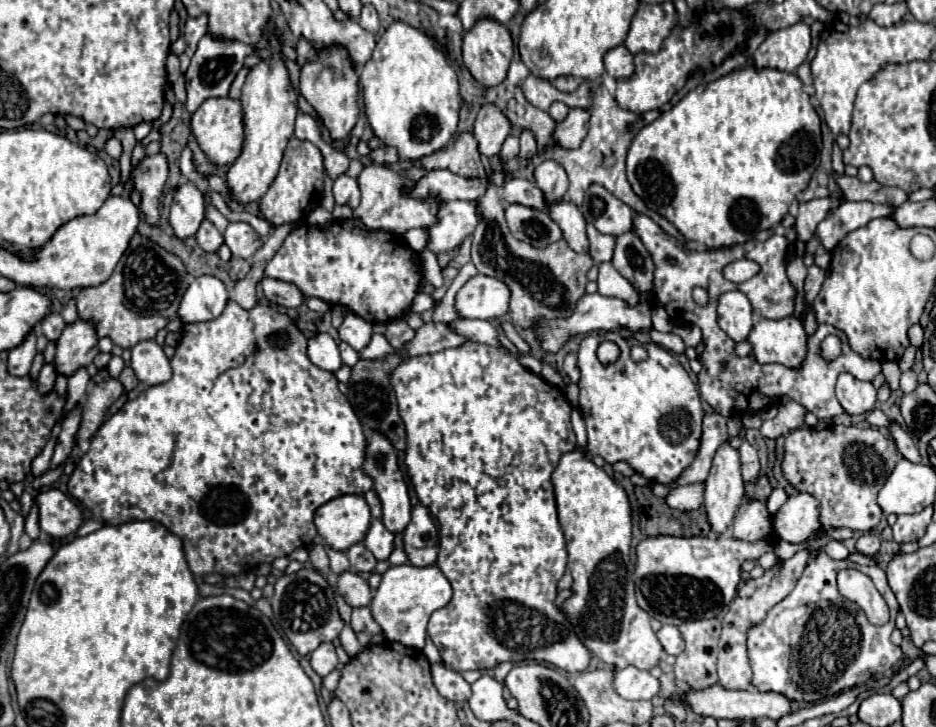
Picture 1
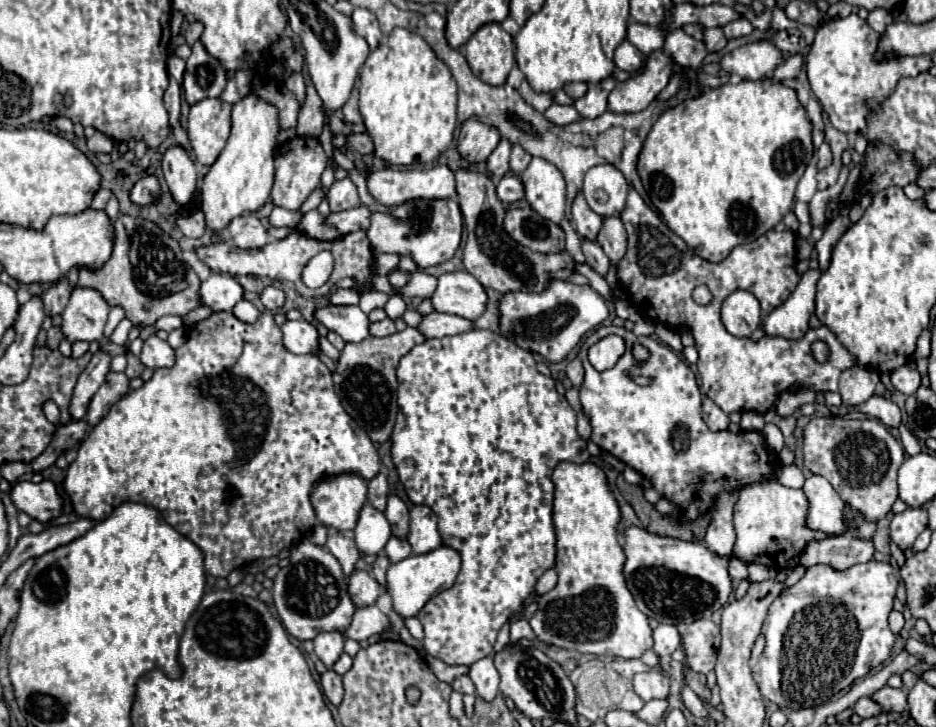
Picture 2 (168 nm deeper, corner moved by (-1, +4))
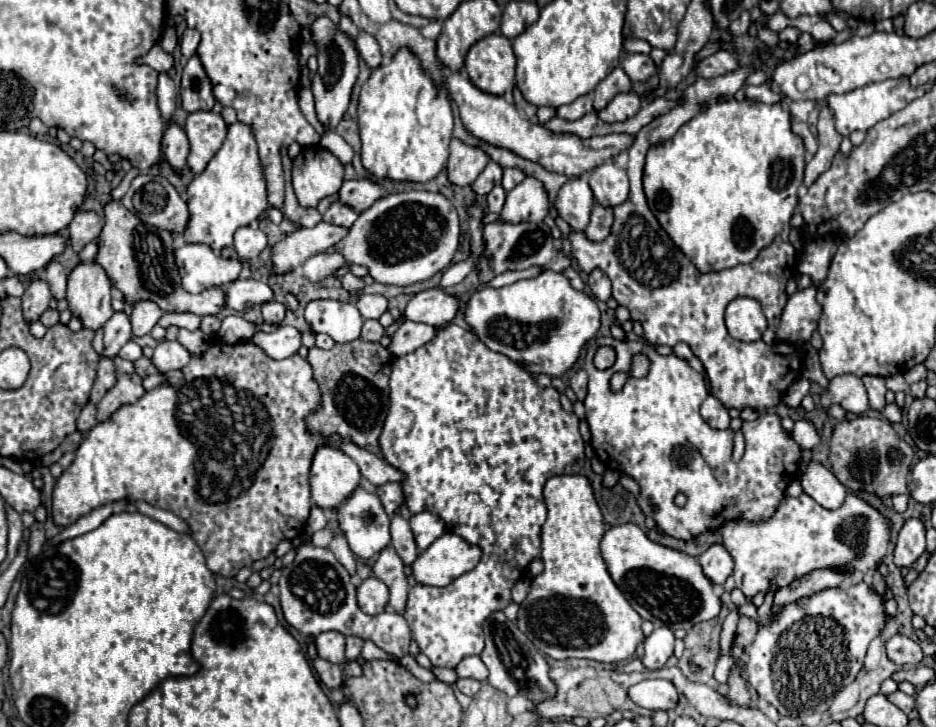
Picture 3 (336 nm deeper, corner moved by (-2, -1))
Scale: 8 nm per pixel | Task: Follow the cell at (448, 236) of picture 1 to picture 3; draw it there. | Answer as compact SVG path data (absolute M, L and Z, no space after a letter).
M401 191L401 193L385 195L383 199L377 199L367 211L359 213L359 219L349 229L349 235L331 249L341 253L347 263L367 267L369 275L377 283L407 287L407 285L431 279L437 271L443 271L445 267L449 267L459 245L459 235L461 231L459 231L457 211L445 195L431 193L431 191Z

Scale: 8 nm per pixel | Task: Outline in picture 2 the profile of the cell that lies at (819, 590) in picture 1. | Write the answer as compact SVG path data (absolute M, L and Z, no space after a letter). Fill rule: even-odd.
M870 560L864 564L854 564L846 570L834 570L832 566L818 564L810 566L806 574L790 588L782 592L784 602L776 602L768 616L768 628L762 628L760 638L756 640L750 656L750 668L754 680L760 686L764 698L772 700L780 708L814 708L828 702L840 690L848 688L854 680L868 674L872 668L880 666L890 658L896 636L888 628L888 614L894 610L894 598L900 584L900 574L888 564ZM856 594L862 602L860 608L848 608L846 596ZM770 624L788 624L788 628L770 628Z

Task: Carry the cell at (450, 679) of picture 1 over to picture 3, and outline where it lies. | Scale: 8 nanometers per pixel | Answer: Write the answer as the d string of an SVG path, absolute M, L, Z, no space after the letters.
M457 679L457 687L459 687L459 691L461 691L461 693L465 693L465 695L473 697L473 695L479 691L481 683L479 683L477 679Z

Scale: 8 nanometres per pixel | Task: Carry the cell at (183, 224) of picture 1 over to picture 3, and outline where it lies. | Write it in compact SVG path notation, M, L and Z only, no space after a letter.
M169 121L161 143L163 143L165 159L179 173L187 165L187 155L189 155L189 141L185 131L175 121Z

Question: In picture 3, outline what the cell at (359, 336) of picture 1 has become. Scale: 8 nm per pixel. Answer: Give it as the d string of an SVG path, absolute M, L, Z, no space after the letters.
M317 299L305 307L305 321L313 333L327 333L337 343L359 339L363 317L353 303Z

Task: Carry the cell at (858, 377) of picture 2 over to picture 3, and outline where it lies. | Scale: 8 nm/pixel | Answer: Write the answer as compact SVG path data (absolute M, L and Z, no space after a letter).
M837 375L829 381L825 391L821 393L821 401L825 407L841 405L845 411L861 415L869 409L867 391L863 387L863 381L857 375Z

